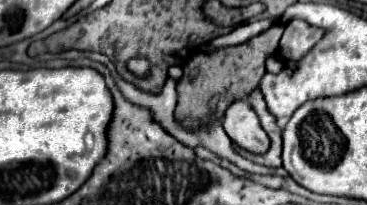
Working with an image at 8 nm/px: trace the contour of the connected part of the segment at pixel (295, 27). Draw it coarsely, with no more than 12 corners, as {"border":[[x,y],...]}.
{"border":[[302,19],[286,23],[280,39],[284,59],[300,59],[322,37]]}

